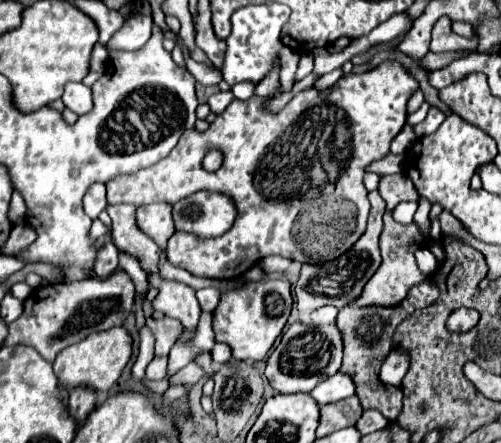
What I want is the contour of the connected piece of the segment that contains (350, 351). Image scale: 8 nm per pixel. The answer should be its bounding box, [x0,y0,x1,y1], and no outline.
[337,278,439,422]

